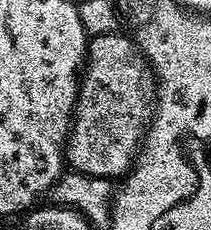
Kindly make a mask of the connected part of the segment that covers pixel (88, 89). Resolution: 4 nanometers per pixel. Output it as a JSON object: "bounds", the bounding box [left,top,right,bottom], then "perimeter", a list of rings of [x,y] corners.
{"bounds":[64,31,155,181],"perimeter":[[[104,31],[88,40],[83,74],[77,89],[77,104],[73,106],[73,121],[69,136],[65,138],[64,150],[65,162],[72,170],[110,181],[124,176],[132,167],[155,110],[155,76],[140,47],[130,36],[128,39],[127,36],[120,35],[119,31]]]}

